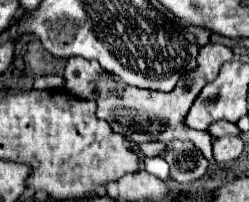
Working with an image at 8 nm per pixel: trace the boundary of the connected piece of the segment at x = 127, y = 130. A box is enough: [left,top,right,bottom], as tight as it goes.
[65,43,233,165]

